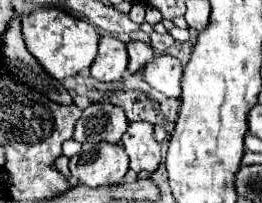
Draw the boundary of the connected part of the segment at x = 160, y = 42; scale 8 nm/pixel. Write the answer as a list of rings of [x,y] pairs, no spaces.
[[[153,32],[151,34],[151,48],[157,52],[157,54],[165,54],[165,50],[173,44],[173,38],[171,34],[159,34],[159,32]]]

